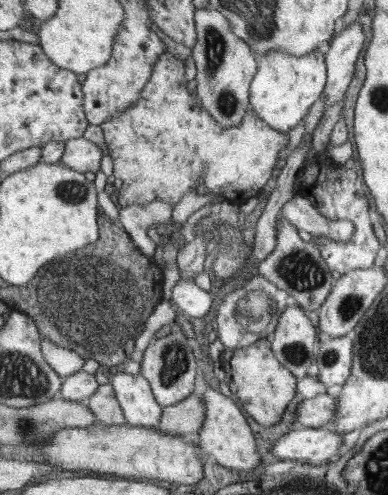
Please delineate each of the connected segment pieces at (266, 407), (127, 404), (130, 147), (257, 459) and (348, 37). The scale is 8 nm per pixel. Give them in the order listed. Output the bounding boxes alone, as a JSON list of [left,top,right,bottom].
[[225,338,298,426],[111,372,163,428],[101,53,289,206],[195,382,261,470],[324,20,368,106]]

